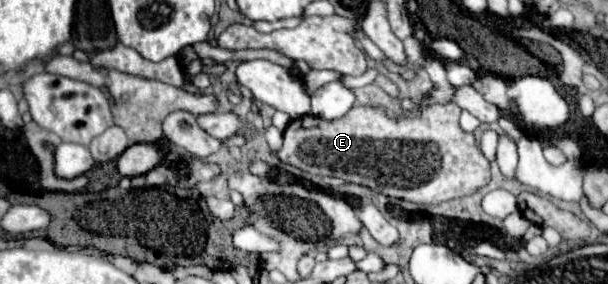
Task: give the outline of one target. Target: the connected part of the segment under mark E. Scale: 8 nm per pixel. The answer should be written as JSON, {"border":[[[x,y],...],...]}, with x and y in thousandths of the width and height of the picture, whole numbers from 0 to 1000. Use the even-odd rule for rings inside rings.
{"border":[[[740,363],[714,370],[681,412],[638,412],[622,377],[579,377],[566,412],[556,419],[526,419],[516,405],[503,405],[474,433],[474,447],[467,454],[464,525],[447,532],[447,546],[454,546],[464,574],[484,581],[516,616],[556,623],[569,644],[595,651],[674,715],[720,722],[727,708],[776,687],[806,637],[806,581],[786,525],[783,482],[776,468],[763,468],[753,440],[757,391],[760,384],[753,370]]]}

